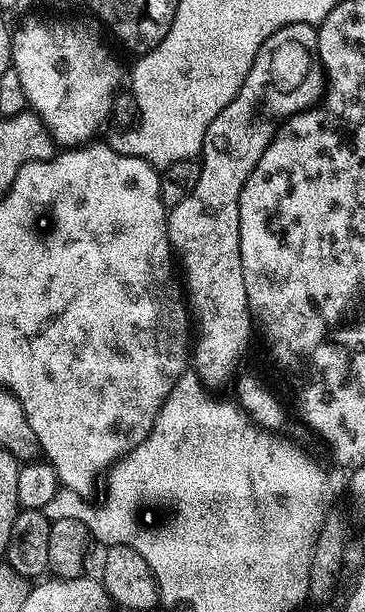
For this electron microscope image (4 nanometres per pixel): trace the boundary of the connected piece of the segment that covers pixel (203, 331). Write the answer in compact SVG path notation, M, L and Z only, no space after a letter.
M306 22L279 28L259 48L255 64L251 64L251 72L247 72L247 80L243 80L243 88L239 88L235 100L231 100L231 104L227 104L227 108L223 108L223 112L219 112L219 116L211 120L211 128L207 128L207 136L201 145L199 184L191 188L191 196L187 196L187 200L168 211L169 244L180 269L181 266L185 269L183 290L195 323L191 366L206 388L225 386L238 377L237 369L249 350L249 337L255 334L255 323L249 313L247 284L243 284L239 244L239 196L243 192L243 184L247 184L247 176L251 176L255 164L259 164L259 156L263 156L267 144L271 144L271 140L277 135L278 128L293 114L300 114L301 111L318 105L326 90L327 79L325 71L321 69L321 58L317 54L316 29Z

